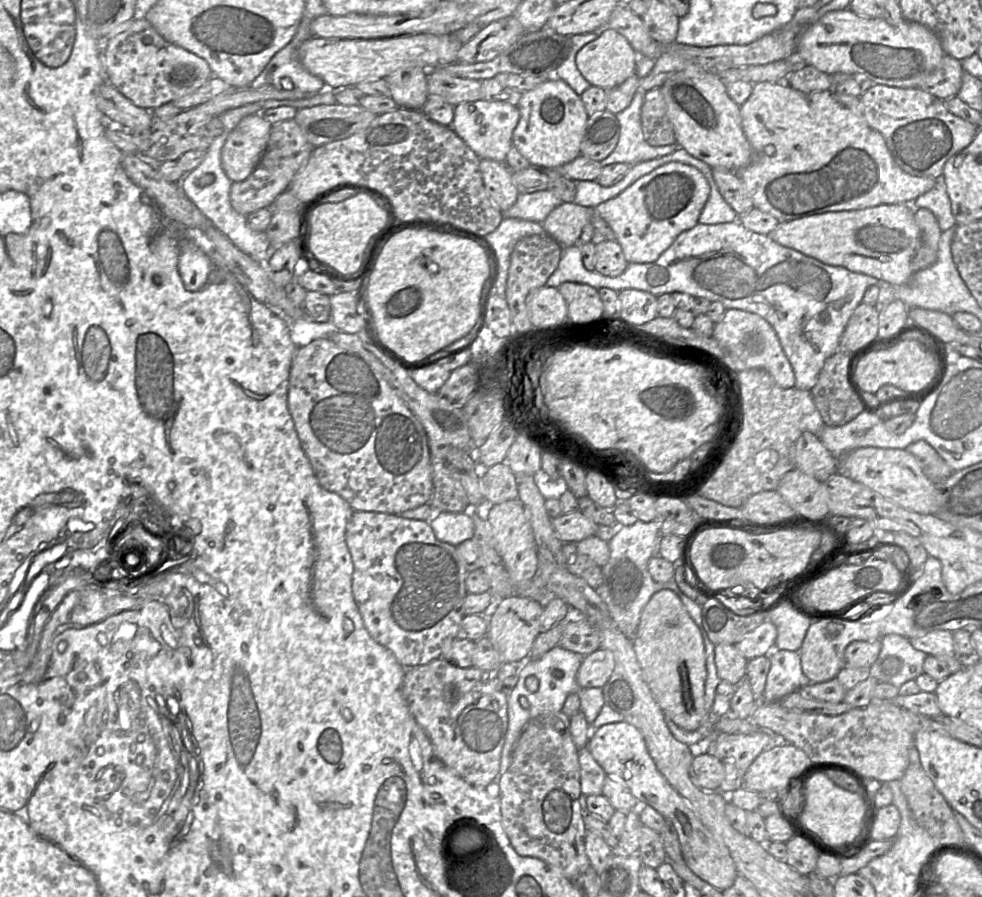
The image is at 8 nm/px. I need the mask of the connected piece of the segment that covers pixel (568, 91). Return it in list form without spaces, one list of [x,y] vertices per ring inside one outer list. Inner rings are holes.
[[[552,77],[535,89],[523,93],[517,108],[519,121],[512,145],[530,165],[559,169],[580,155],[588,115],[581,97],[563,80]]]

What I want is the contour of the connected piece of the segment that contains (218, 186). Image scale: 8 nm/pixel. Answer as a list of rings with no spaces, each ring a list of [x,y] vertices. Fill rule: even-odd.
[[[224,131],[220,136],[214,137],[209,146],[205,159],[200,165],[182,178],[180,188],[183,193],[199,208],[199,210],[241,251],[251,256],[259,263],[266,263],[274,253],[265,232],[252,230],[247,224],[247,216],[235,211],[230,202],[232,181],[226,176],[221,164],[221,151],[231,131]],[[205,175],[213,175],[214,180],[202,187],[198,181]]]

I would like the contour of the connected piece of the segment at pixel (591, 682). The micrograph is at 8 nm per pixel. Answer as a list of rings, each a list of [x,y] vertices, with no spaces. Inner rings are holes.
[[[599,648],[585,655],[576,673],[576,682],[583,688],[602,688],[610,678],[614,667],[613,653],[608,649]]]

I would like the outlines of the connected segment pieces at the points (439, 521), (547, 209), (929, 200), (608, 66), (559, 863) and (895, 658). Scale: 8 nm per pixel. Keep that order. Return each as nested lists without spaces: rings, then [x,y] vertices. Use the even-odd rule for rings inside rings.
[[[441,512],[430,523],[436,538],[455,547],[472,539],[474,535],[474,520],[472,512]]]
[[[549,190],[518,194],[512,207],[502,212],[504,218],[542,223],[548,214],[563,201]]]
[[[942,176],[935,178],[934,187],[917,197],[913,201],[913,206],[915,210],[920,208],[929,209],[936,217],[942,231],[946,231],[956,225],[956,220],[951,211],[951,202]]]
[[[604,27],[597,32],[597,38],[587,43],[577,53],[576,66],[591,86],[610,90],[619,86],[636,73],[638,54],[626,38],[617,31]]]
[[[562,711],[531,719],[515,743],[510,764],[499,781],[502,826],[520,856],[535,857],[574,880],[591,865],[585,851],[586,827],[580,804],[581,783],[578,750],[570,733],[570,717]]]
[[[889,634],[880,640],[881,650],[869,668],[869,677],[875,678],[878,683],[900,688],[905,682],[915,680],[924,673],[923,663],[928,654],[915,649],[909,639]]]

